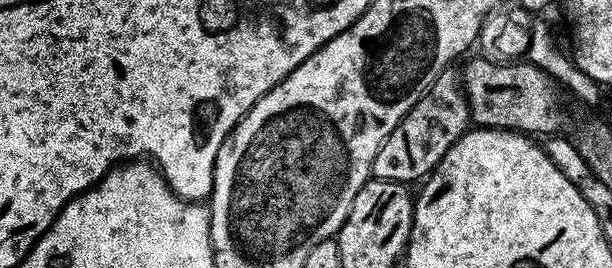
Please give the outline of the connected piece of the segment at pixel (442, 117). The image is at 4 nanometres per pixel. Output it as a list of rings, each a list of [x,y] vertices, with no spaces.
[[[446,69],[402,117],[399,125],[395,125],[387,141],[383,141],[379,153],[375,153],[372,178],[406,185],[424,180],[430,171],[437,168],[447,149],[451,149],[451,145],[455,145],[455,141],[459,141],[470,127],[469,101],[465,97],[462,76],[458,72],[456,75],[453,69]]]

